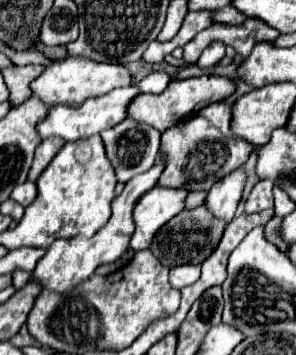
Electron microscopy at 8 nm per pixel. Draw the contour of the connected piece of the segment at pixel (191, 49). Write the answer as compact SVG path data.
M247 17L241 25L226 25L225 23L213 23L211 27L203 29L199 35L195 35L185 47L183 47L183 59L185 63L193 65L197 63L201 51L211 41L221 41L226 46L231 46L241 57L247 57L251 53L255 43L261 41L275 41L279 32L269 27L263 21L255 17Z

